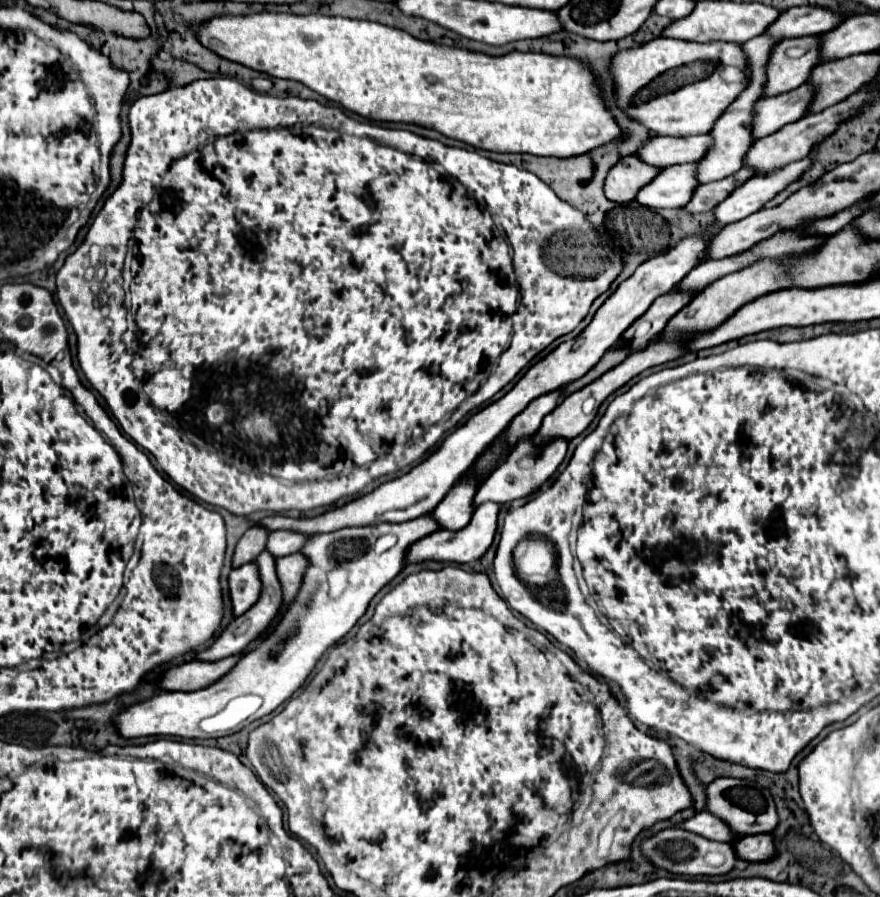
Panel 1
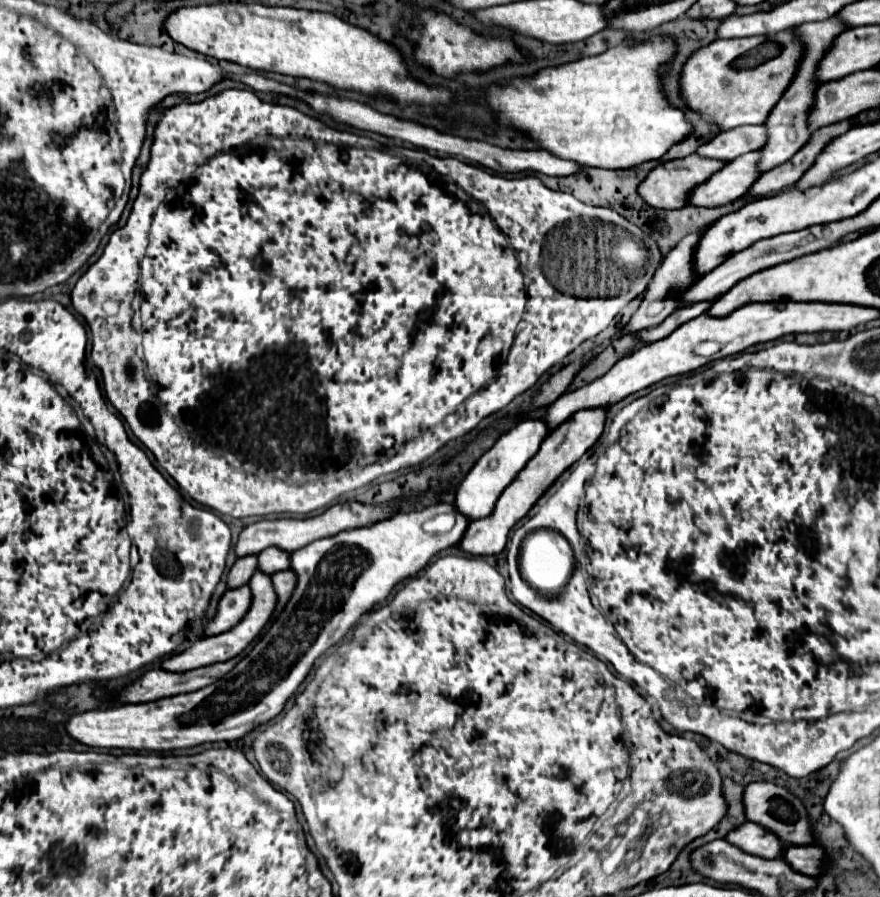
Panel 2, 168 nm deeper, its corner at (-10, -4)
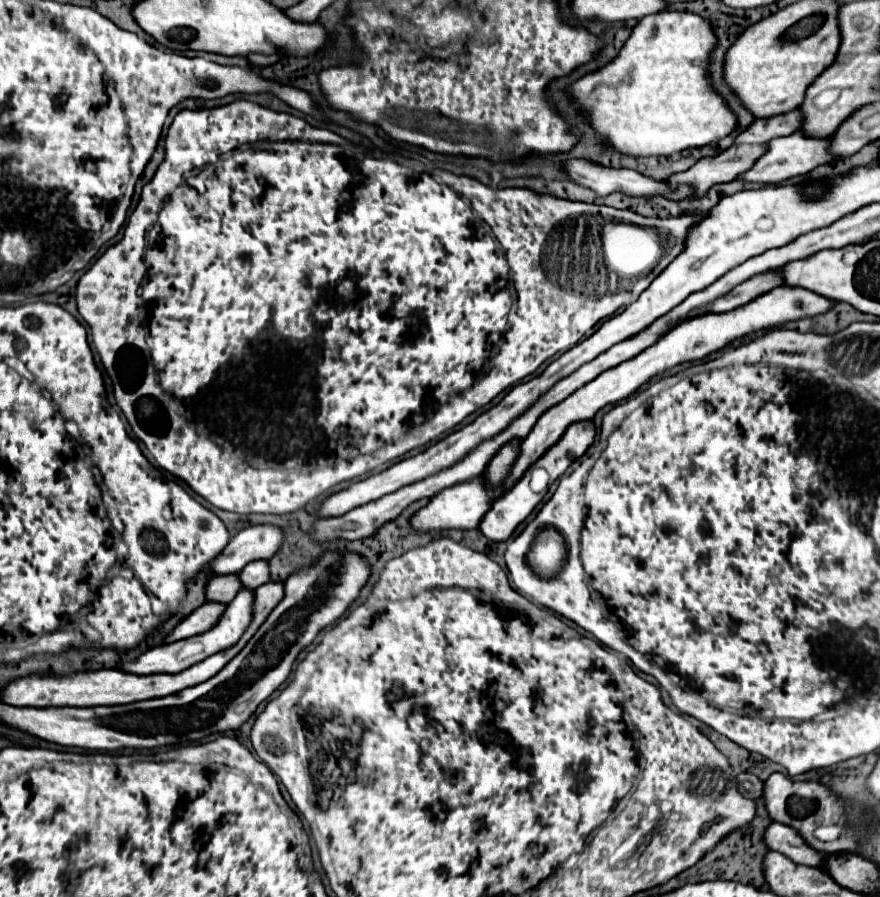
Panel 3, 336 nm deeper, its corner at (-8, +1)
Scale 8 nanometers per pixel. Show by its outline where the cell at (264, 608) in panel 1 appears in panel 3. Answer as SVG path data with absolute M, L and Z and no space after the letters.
M240 590L236 600L232 600L232 604L226 606L226 610L222 612L220 620L208 632L196 634L196 636L190 636L190 638L184 638L184 640L178 640L178 642L172 642L172 644L162 644L162 646L150 648L144 654L140 654L136 660L118 664L116 668L122 670L122 672L128 672L128 674L138 674L138 676L148 676L148 674L178 674L178 672L182 672L182 670L194 666L196 662L202 662L204 658L208 658L208 656L212 656L212 654L216 654L220 650L226 650L228 646L232 646L232 644L236 644L240 640L240 636L246 632L246 628L250 624L252 600L254 600L254 592Z

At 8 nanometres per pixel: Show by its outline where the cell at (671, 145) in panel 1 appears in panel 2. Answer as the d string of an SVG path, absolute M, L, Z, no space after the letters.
M746 125L746 127L722 131L714 139L700 143L696 153L702 157L710 157L710 159L732 161L734 157L760 149L764 141L766 141L766 133L764 129L760 129L760 125L758 127Z

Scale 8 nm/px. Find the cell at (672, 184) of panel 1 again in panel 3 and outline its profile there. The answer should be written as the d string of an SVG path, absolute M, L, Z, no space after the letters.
M796 132L788 138L772 140L772 142L768 142L768 146L770 146L770 150L760 158L760 164L756 164L756 168L752 168L752 172L746 172L744 176L740 176L742 180L758 182L758 184L780 184L784 180L804 176L804 174L812 172L816 166L822 166L822 164L828 164L834 160L828 138L814 140L814 138L808 138L804 132Z

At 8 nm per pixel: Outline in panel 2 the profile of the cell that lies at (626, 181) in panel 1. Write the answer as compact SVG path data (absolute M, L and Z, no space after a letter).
M688 155L684 159L672 159L672 161L664 161L660 165L656 165L648 175L646 179L642 179L638 183L638 195L640 199L654 207L654 209L680 209L684 207L684 197L686 193L706 181L706 177L710 177L710 173L714 173L714 169L720 169L724 163L722 161L714 161L714 159L708 159L708 157L698 157L698 155Z

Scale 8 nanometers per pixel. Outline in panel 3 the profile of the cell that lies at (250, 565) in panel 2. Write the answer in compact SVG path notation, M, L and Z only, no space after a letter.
M236 574L230 576L216 576L206 584L206 602L220 602L220 604L230 604L234 596L240 590L240 580L236 580Z

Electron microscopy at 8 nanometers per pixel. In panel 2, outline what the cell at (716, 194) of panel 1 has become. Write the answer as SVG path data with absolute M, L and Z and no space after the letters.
M842 121L836 125L830 125L826 129L818 129L810 141L786 163L762 173L756 183L748 189L746 197L766 197L766 195L776 195L784 187L794 185L794 181L814 163L814 157L820 153L820 149L834 137L840 137L852 127L852 121Z

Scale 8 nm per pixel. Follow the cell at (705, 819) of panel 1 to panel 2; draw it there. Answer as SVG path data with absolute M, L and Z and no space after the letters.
M746 821L740 827L728 831L726 841L736 845L738 849L744 849L750 855L758 855L766 859L776 859L778 849L782 849L782 843L778 841L778 837L772 837L770 831L762 829L752 821Z

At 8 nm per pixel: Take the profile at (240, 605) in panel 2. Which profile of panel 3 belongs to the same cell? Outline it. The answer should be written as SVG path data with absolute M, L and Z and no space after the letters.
M206 602L202 604L200 608L196 608L190 616L186 616L166 638L164 642L176 642L176 640L182 640L182 638L190 638L192 634L200 634L200 632L206 632L208 626L212 626L220 614L224 612L224 606L226 604L218 604L218 602Z

